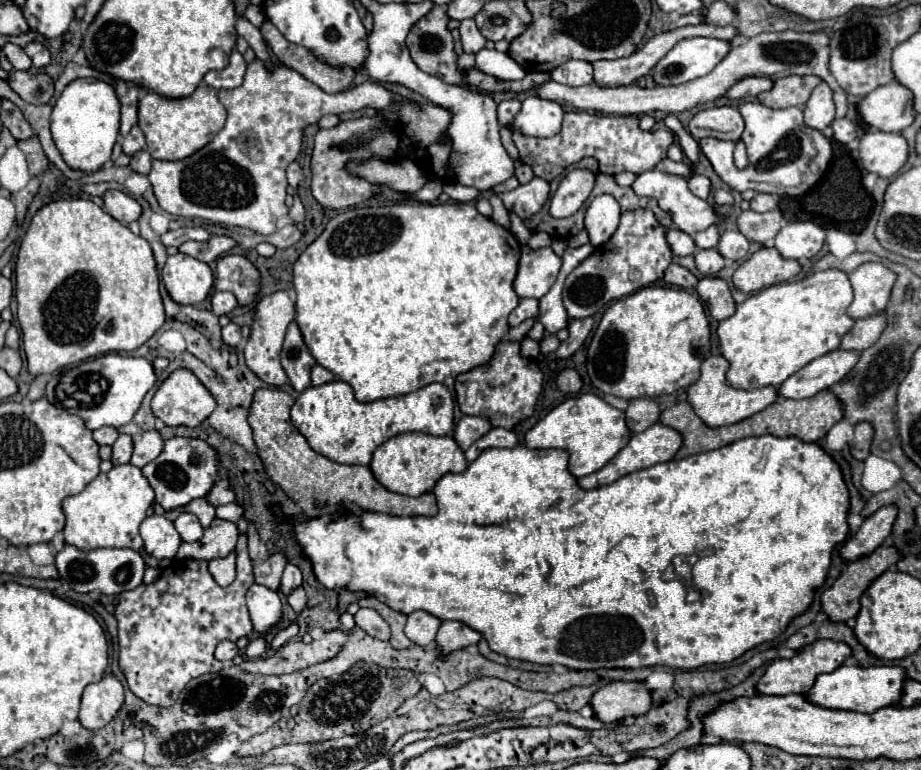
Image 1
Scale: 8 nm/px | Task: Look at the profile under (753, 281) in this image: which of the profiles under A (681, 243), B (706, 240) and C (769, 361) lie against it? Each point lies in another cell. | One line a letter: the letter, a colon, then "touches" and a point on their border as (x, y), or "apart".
A: apart
B: apart
C: touches (770, 286)

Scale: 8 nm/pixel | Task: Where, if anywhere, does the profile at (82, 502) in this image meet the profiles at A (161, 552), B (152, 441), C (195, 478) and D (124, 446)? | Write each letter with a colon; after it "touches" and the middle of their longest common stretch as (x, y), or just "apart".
A: touches (139, 531)
B: touches (133, 465)
C: touches (149, 484)
D: touches (121, 464)

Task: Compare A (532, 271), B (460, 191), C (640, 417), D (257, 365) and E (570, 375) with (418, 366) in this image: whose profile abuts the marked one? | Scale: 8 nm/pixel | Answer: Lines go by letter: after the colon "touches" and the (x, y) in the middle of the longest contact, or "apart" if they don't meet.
A: touches (515, 274)
B: touches (462, 202)
C: apart
D: touches (294, 308)
E: apart

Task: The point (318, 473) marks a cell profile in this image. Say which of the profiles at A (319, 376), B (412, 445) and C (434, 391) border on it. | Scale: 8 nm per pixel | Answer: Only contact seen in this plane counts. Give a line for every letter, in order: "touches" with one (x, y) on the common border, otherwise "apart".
A: apart
B: touches (392, 490)
C: touches (313, 448)

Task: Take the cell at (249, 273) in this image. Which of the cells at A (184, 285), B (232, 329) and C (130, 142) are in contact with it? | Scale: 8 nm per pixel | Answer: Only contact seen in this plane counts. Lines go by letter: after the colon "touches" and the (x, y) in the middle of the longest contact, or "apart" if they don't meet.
A: touches (213, 278)
B: apart
C: apart

